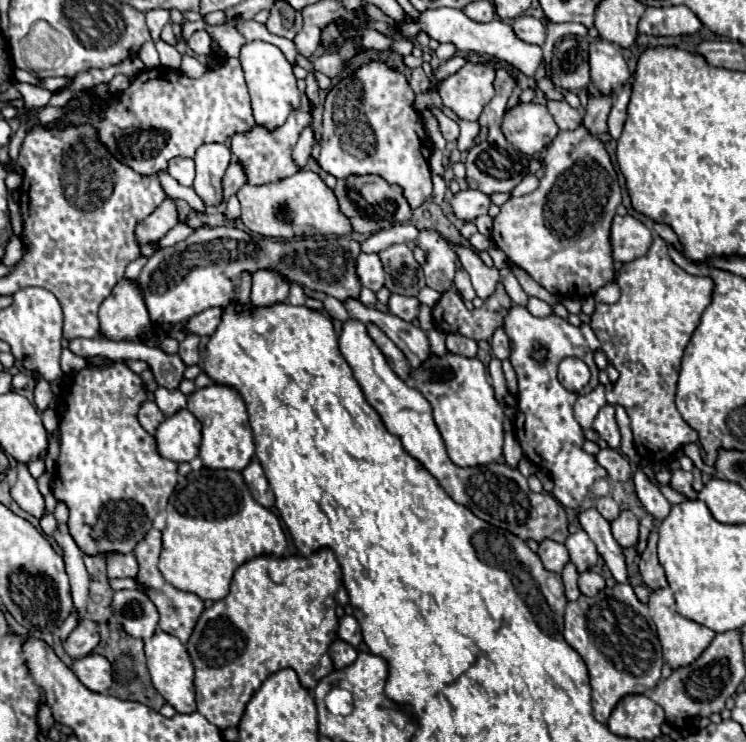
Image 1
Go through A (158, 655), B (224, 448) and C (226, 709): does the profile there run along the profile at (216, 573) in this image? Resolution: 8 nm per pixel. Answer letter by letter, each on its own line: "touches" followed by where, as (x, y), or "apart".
A: apart
B: touches (222, 469)
C: touches (241, 565)

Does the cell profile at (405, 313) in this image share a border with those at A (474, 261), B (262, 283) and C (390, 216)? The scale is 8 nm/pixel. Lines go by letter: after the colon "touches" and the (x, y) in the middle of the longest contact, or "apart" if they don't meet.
A: apart
B: apart
C: apart

